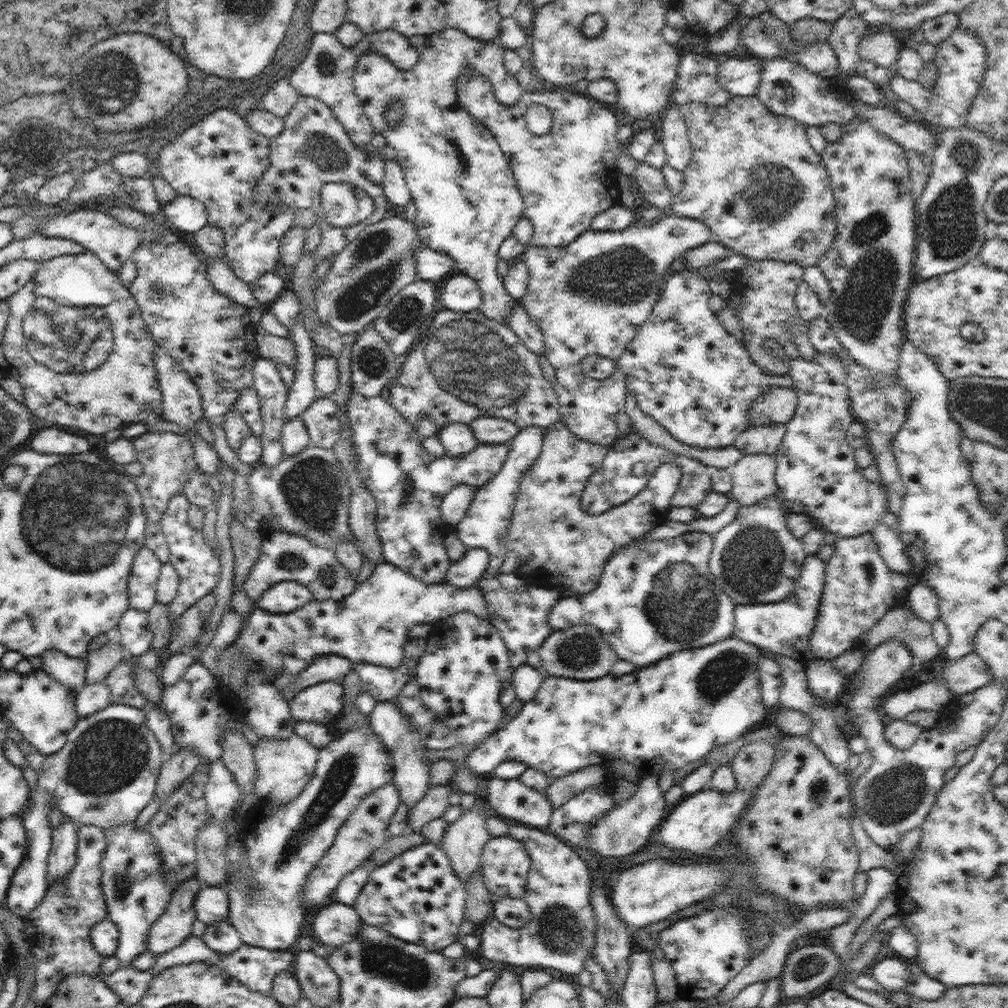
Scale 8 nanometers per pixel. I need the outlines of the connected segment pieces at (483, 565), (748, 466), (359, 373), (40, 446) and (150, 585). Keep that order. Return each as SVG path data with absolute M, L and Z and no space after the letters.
M484 547L468 548L462 560L449 564L444 582L458 588L477 586L489 563L489 554Z
M763 452L742 455L729 469L732 477L732 489L728 493L730 499L746 507L775 496L778 490L776 467L775 455Z
M370 322L357 334L351 347L351 384L353 391L366 398L380 395L384 386L397 376L396 355Z
M49 427L40 430L36 436L32 436L27 444L32 450L44 452L44 454L82 454L88 452L90 446L86 438L72 436L66 430L60 432L61 428Z
M144 545L134 557L127 582L129 608L149 611L157 603L157 580L163 562Z

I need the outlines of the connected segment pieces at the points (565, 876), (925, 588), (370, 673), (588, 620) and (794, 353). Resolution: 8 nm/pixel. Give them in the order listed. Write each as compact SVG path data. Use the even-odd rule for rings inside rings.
M510 824L509 835L519 840L531 856L527 887L523 900L530 907L531 921L522 928L510 928L496 920L487 919L477 935L481 940L480 951L484 958L522 968L554 968L578 976L584 968L588 954L595 949L596 921L589 899L592 878L586 861L556 835L522 824Z
M913 578L912 587L907 596L907 604L914 617L930 624L939 619L939 600L928 584Z
M412 639L404 646L402 664L396 668L374 666L358 663L354 670L360 677L363 690L368 692L377 702L396 701L402 688L415 677L418 662L425 650L424 639Z
M688 531L671 539L646 539L623 546L608 559L592 592L560 597L548 612L548 626L552 630L562 630L572 625L592 624L616 651L618 659L632 663L636 669L652 665L680 650L698 649L724 641L734 633L736 604L710 572L712 549L713 535L702 531Z
M749 259L743 267L734 270L732 293L740 296L739 303L733 308L739 318L743 332L743 343L750 358L766 374L786 374L788 365L771 355L769 343L772 340L783 346L786 357L800 357L797 344L793 341L793 330L807 334L809 324L799 314L795 303L798 285L803 282L805 269L796 263L772 259Z

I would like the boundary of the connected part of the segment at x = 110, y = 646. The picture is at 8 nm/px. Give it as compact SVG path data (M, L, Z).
M108 642L100 649L90 651L87 657L85 684L95 684L105 681L111 670L126 657L127 651L120 642Z

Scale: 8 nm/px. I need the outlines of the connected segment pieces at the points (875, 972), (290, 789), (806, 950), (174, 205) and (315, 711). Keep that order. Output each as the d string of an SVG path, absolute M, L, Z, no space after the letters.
M886 957L873 964L868 971L886 991L902 990L904 992L906 983L909 983L911 977L910 963L912 963L912 960L906 960L902 957Z
M291 734L288 738L265 738L260 736L258 744L254 746L254 762L256 762L257 777L253 782L255 790L255 802L259 800L268 800L268 802L280 802L286 804L294 800L308 784L308 781L314 776L316 764L319 756L319 748L314 747L308 739Z
M829 943L797 944L780 974L783 997L806 996L826 984L840 970L839 956Z
M176 195L176 198L162 206L159 217L176 231L198 232L208 225L208 212L202 202L188 195Z
M326 681L318 685L310 686L292 698L289 704L291 715L294 720L314 720L322 725L328 726L330 720L342 713L344 703L344 689L340 683Z

